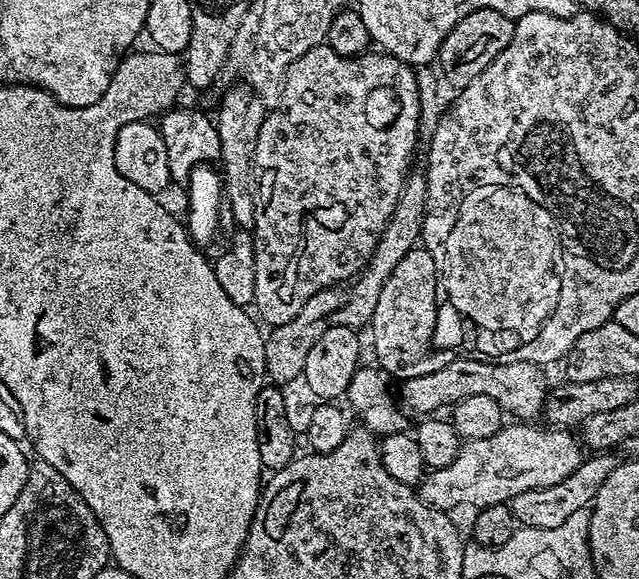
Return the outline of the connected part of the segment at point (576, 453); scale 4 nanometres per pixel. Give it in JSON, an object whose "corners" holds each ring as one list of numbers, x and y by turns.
{"corners":[[507,424,493,436,485,436,485,440,464,441,453,464,424,473,417,487,420,500,435,510,455,512,459,505,501,506,521,496,521,492,561,484,583,462,585,447,570,429,535,425,539,424]]}

